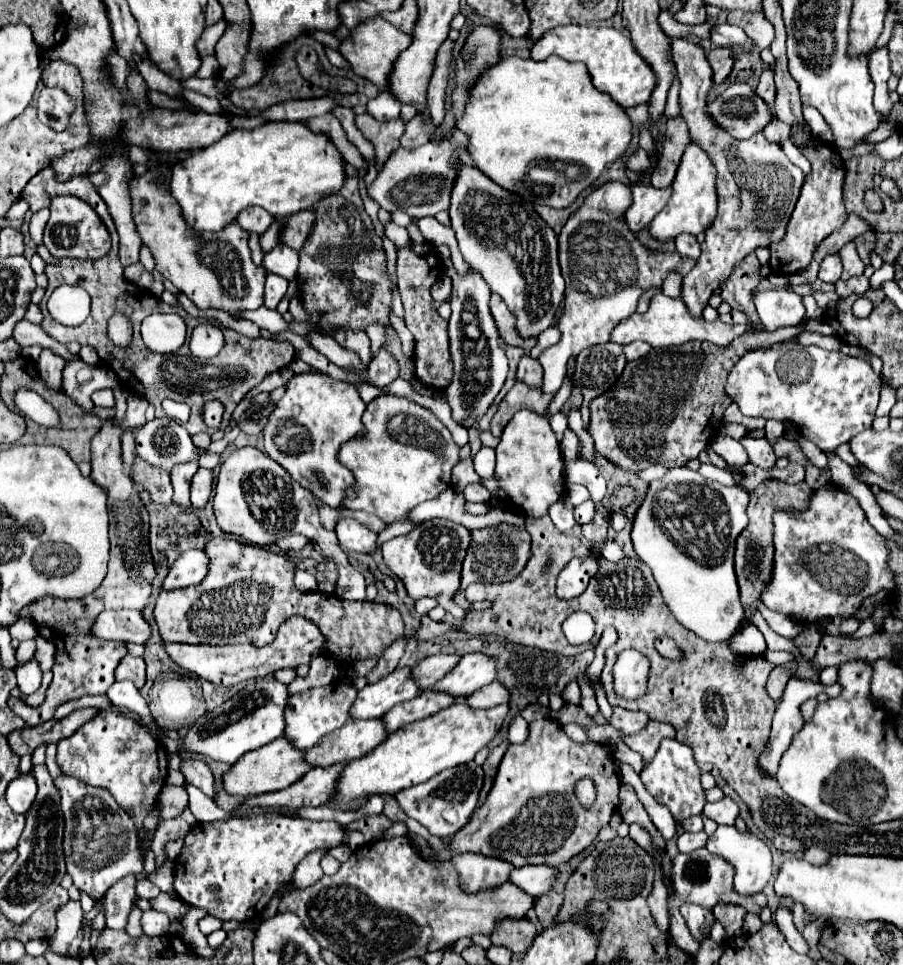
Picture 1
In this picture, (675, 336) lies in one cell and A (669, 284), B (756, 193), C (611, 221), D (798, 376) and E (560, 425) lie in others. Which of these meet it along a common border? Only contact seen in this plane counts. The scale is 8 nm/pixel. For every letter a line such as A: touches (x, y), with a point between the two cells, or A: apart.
A: touches (670, 296)
B: touches (687, 310)
C: touches (618, 323)
D: apart
E: apart

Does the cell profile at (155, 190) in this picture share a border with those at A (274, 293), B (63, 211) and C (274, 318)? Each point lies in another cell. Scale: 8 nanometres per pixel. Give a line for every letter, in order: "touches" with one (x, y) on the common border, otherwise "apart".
A: touches (263, 288)
B: apart
C: touches (249, 310)

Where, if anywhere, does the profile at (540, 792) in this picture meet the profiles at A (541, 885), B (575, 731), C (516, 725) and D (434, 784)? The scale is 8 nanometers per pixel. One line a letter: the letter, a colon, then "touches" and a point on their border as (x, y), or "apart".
A: touches (534, 865)
B: touches (571, 738)
C: touches (526, 737)
D: touches (463, 826)

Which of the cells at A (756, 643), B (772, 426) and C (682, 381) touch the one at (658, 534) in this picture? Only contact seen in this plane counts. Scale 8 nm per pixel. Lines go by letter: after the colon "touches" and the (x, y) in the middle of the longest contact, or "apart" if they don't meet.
A: touches (738, 631)
B: apart
C: touches (676, 466)

